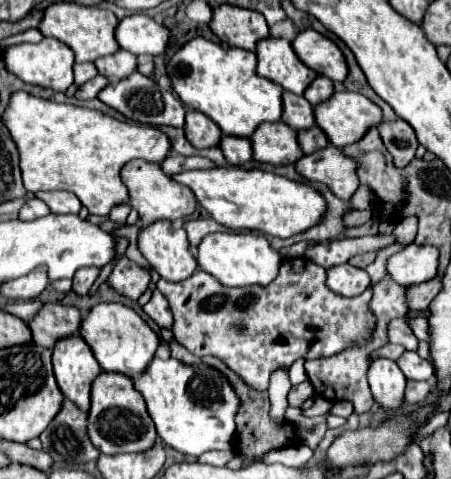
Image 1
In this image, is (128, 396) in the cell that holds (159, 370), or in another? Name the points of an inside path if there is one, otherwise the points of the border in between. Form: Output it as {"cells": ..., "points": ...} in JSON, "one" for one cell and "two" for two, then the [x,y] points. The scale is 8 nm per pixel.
{"cells":"two","points":[[133,380],[134,387],[145,399],[148,413],[155,423],[159,438]]}

